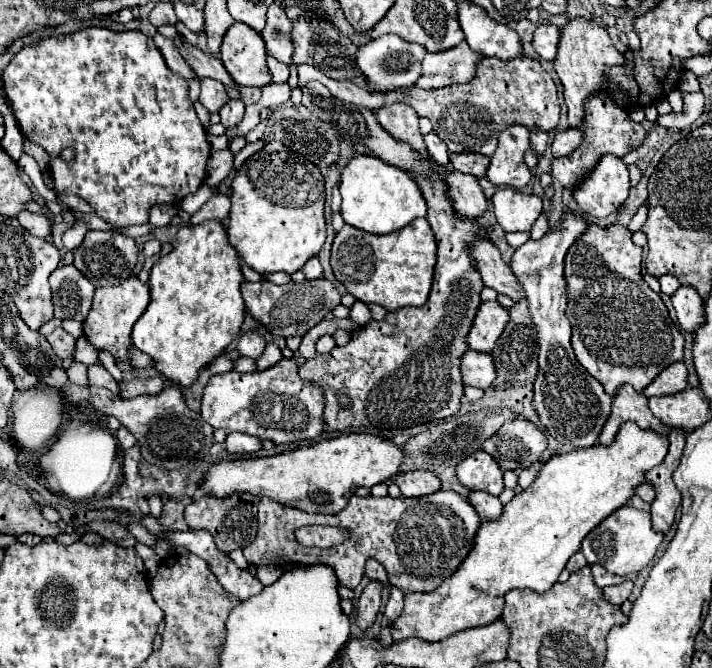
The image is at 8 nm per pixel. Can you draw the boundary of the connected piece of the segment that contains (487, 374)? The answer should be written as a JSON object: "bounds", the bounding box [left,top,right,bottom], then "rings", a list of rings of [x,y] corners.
{"bounds":[461,349,495,389],"rings":[[[473,349],[465,351],[461,355],[461,375],[463,375],[463,385],[487,389],[495,379],[495,367],[491,355]]]}

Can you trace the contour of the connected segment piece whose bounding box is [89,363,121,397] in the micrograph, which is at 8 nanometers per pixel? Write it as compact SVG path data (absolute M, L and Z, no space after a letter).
M95 363L93 367L89 367L89 383L91 385L101 385L105 389L109 389L115 397L121 397L117 381L111 377L111 373L103 367L103 363Z

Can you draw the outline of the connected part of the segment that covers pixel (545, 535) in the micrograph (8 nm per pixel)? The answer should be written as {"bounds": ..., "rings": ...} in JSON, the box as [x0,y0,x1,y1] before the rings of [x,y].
{"bounds":[391,423,667,641],"rings":[[[623,423],[613,445],[593,445],[591,449],[577,449],[571,453],[551,457],[539,471],[533,487],[515,495],[503,509],[499,521],[481,523],[475,535],[475,549],[467,555],[467,561],[447,579],[439,589],[431,593],[407,593],[405,609],[391,625],[393,641],[407,637],[419,637],[425,641],[441,641],[453,633],[471,627],[491,625],[501,617],[503,595],[511,589],[531,589],[537,593],[549,591],[563,571],[573,553],[579,551],[583,537],[599,525],[615,509],[623,507],[635,493],[635,485],[643,483],[643,473],[659,465],[667,455],[667,439],[655,431],[639,429],[635,423]]]}

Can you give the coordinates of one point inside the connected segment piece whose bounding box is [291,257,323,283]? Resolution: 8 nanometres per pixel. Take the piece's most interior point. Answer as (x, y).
(312, 269)

